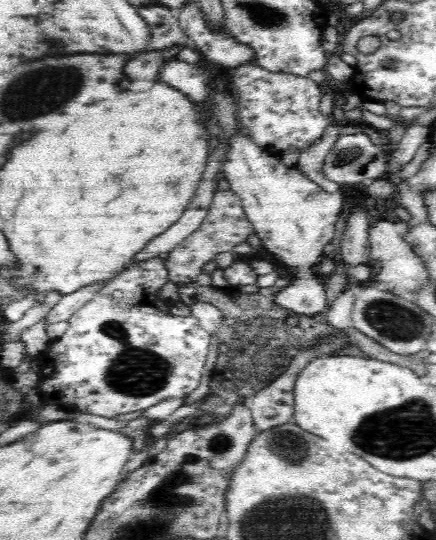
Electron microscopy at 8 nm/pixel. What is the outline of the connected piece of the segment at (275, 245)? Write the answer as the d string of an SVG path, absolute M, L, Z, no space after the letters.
M244 131L233 134L229 138L229 143L227 154L225 156L224 162L222 162L221 166L221 174L225 177L225 179L229 182L229 189L232 192L235 192L239 197L240 201L242 201L242 207L244 207L245 214L250 220L250 223L254 226L255 234L258 236L260 241L262 241L262 246L266 251L273 254L275 256L277 262L282 264L282 267L279 267L281 275L287 274L289 272L290 279L293 281L291 286L286 288L282 288L280 293L277 293L274 296L274 302L278 303L280 307L290 309L290 311L294 311L296 313L304 314L304 315L312 315L318 314L321 312L323 308L326 308L327 305L327 294L322 285L322 280L320 278L320 274L317 272L317 264L323 258L325 253L325 248L334 238L335 229L340 218L340 215L344 214L344 202L345 202L345 194L343 194L340 190L336 191L334 194L330 194L326 192L319 184L312 182L302 171L300 171L296 167L288 167L286 164L282 163L278 157L271 155L267 150L264 150L264 147L258 146L248 135L245 135Z

